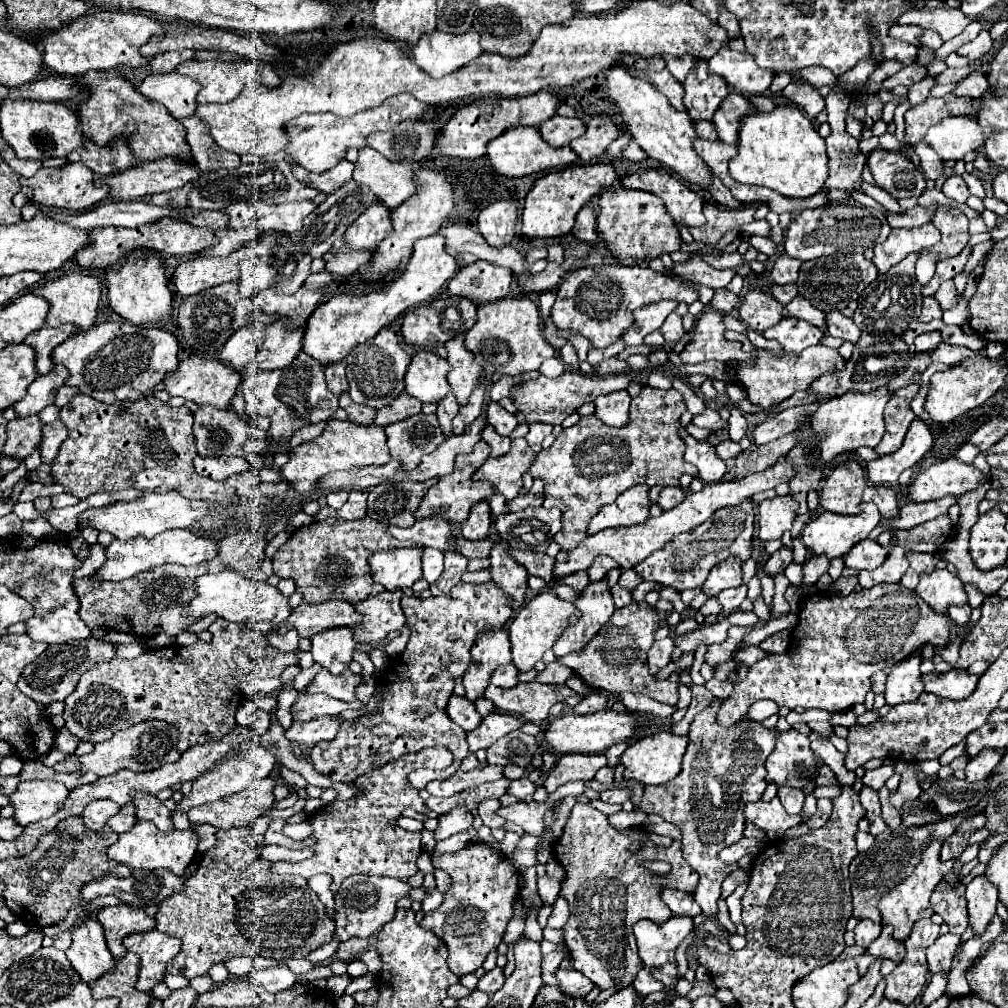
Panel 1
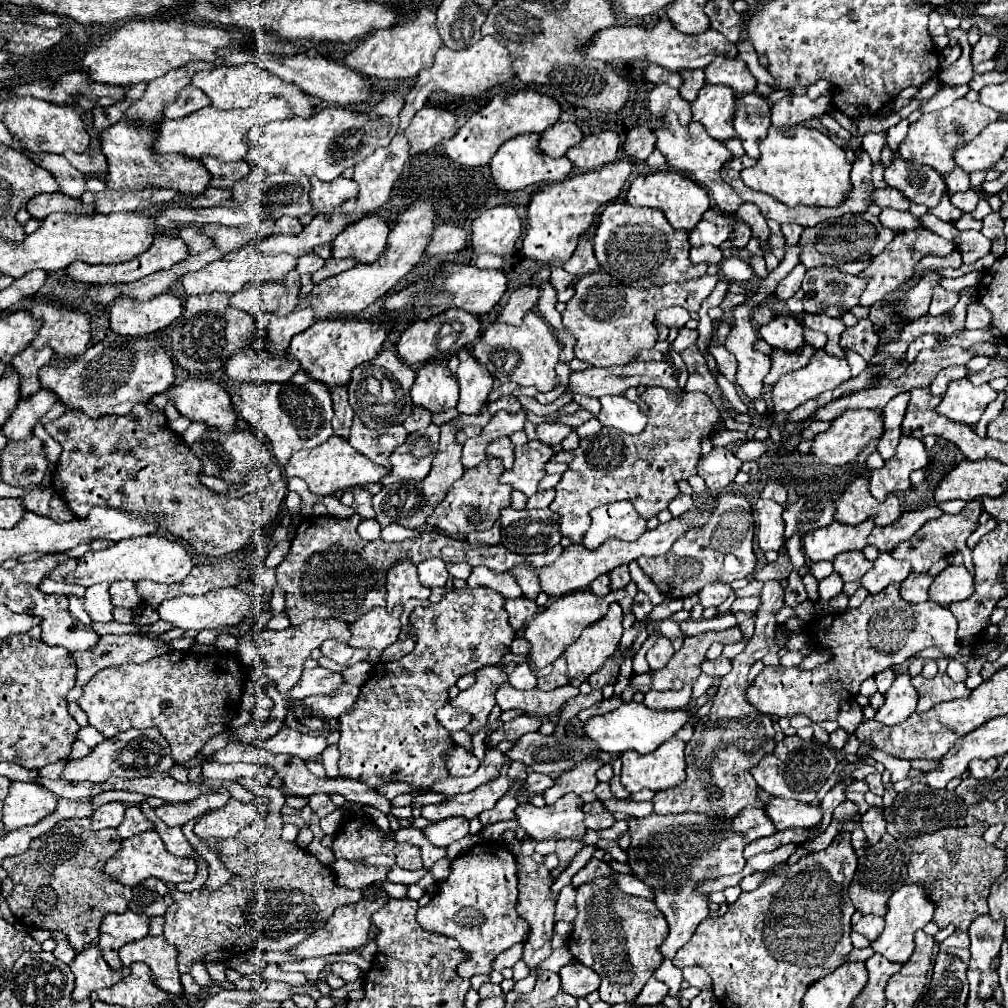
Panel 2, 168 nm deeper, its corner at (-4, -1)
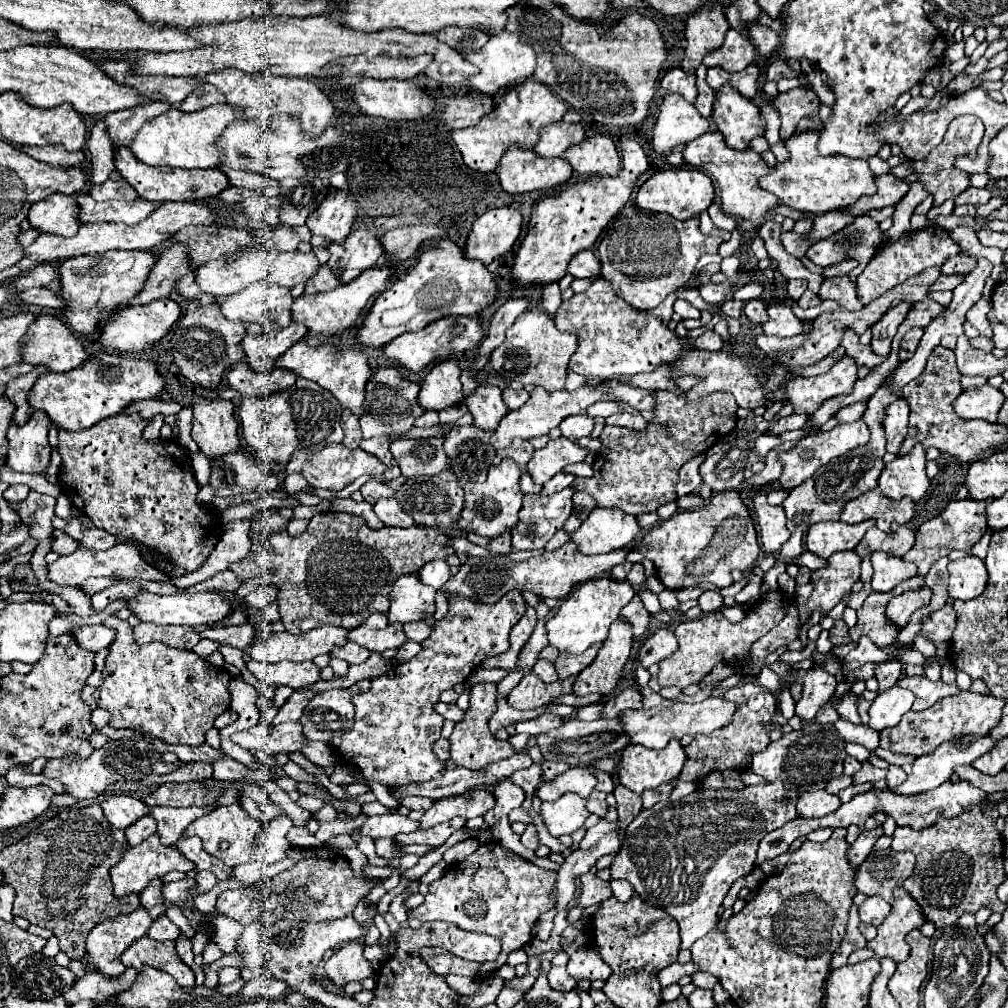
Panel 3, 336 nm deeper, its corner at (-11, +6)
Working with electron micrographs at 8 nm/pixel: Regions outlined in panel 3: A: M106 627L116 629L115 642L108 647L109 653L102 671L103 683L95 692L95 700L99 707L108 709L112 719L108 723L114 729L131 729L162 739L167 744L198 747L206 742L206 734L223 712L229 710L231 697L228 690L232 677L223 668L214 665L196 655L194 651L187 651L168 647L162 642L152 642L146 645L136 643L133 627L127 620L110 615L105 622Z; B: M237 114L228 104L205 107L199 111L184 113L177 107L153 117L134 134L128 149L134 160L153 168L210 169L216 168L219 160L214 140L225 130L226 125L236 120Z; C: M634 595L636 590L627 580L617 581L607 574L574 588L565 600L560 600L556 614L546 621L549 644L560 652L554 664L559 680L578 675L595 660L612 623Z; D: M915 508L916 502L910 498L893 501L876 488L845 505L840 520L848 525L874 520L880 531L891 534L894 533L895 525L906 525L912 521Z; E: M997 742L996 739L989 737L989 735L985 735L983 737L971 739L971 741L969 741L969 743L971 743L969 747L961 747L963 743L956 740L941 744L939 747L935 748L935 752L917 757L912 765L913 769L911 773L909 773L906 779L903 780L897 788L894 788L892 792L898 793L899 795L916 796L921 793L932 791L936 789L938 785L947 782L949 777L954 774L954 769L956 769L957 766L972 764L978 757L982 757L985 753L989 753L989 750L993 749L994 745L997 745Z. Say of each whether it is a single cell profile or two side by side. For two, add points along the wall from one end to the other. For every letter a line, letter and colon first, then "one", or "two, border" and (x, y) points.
A: one
B: one
C: two, border (601, 643), (593, 643), (578, 654), (565, 651), (560, 652)
D: one
E: one

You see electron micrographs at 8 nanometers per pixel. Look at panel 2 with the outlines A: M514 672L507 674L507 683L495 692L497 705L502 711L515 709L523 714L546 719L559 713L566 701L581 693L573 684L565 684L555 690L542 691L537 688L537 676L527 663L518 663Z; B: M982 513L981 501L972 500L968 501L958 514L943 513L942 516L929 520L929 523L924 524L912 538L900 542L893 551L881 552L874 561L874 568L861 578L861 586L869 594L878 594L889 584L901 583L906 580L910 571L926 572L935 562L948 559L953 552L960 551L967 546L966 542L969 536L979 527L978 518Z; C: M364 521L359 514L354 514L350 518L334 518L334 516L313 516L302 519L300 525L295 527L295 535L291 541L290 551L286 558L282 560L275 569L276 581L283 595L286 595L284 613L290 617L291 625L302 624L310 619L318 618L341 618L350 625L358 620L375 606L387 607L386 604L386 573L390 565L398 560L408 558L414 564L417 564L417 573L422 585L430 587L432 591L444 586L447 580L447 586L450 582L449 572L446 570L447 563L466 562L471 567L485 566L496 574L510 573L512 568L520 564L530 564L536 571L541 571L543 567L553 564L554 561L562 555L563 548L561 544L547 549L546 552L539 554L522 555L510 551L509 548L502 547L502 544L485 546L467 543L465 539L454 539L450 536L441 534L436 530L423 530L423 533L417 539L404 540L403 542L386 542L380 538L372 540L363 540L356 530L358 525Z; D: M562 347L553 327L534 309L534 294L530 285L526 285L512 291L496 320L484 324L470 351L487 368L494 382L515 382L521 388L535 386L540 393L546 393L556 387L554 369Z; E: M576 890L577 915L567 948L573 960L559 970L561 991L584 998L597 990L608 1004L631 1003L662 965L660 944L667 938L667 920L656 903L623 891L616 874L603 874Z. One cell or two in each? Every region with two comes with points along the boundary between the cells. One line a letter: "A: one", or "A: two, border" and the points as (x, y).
A: two, border (507, 683), (509, 682), (518, 689), (536, 688)
B: two, border (888, 553), (896, 558), (905, 559), (912, 570)
C: two, border (446, 563), (441, 557), (434, 556), (422, 560), (417, 565)
D: two, border (533, 309), (524, 314), (520, 324), (497, 319)
E: two, border (573, 959), (588, 966), (599, 977), (600, 981), (597, 989)

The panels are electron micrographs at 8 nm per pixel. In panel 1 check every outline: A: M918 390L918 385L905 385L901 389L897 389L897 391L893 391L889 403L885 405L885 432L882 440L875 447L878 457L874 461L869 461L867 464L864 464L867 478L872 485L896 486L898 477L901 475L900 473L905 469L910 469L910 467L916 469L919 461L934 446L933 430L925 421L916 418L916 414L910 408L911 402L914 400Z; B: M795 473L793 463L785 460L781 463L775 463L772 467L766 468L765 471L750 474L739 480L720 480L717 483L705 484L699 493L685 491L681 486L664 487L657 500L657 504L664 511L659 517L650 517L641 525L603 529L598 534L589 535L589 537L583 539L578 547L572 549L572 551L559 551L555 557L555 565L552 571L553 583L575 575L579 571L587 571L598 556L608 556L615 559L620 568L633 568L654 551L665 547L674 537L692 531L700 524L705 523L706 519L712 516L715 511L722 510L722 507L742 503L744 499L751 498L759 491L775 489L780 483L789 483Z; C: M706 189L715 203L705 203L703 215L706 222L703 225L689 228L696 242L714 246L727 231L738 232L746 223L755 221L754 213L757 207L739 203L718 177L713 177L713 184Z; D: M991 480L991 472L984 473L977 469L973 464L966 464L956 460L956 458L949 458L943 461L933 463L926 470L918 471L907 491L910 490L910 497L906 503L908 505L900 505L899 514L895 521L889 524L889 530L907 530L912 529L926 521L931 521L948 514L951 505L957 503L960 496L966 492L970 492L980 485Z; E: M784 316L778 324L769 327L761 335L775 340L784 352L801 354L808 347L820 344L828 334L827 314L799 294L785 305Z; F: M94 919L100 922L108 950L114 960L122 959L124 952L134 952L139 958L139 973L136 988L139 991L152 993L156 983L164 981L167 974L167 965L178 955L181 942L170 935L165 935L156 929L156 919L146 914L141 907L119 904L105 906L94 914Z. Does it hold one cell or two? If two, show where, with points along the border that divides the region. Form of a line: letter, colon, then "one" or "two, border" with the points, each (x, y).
A: two, border (915, 417), (909, 423), (901, 445), (888, 454), (878, 456)
B: two, border (688, 492), (681, 502), (664, 511)
C: two, border (714, 203), (727, 208), (743, 205)
D: two, border (958, 497), (947, 495), (928, 501), (908, 501)
E: two, border (784, 314), (811, 322), (824, 334)
F: two, border (155, 929), (133, 932), (127, 935), (121, 941), (124, 951)

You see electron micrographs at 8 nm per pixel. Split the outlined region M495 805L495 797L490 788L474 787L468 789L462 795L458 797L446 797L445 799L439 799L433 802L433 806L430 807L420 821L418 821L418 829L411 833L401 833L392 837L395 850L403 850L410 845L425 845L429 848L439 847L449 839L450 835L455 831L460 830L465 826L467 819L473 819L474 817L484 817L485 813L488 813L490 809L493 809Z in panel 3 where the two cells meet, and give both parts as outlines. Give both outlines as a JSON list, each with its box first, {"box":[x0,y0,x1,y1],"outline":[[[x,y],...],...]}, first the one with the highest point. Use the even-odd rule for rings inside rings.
[{"box":[418,787,495,829],"outline":[[[474,787],[458,797],[446,797],[433,802],[420,821],[418,829],[432,829],[453,817],[464,817],[465,820],[474,817],[484,817],[495,805],[495,797],[490,788]]]},{"box":[392,817,466,850],"outline":[[[453,817],[449,821],[434,825],[432,829],[421,830],[416,829],[411,833],[401,833],[392,837],[395,850],[403,850],[410,845],[425,845],[429,848],[439,847],[449,839],[450,835],[455,831],[460,830],[465,826],[466,820],[464,817]]]}]

